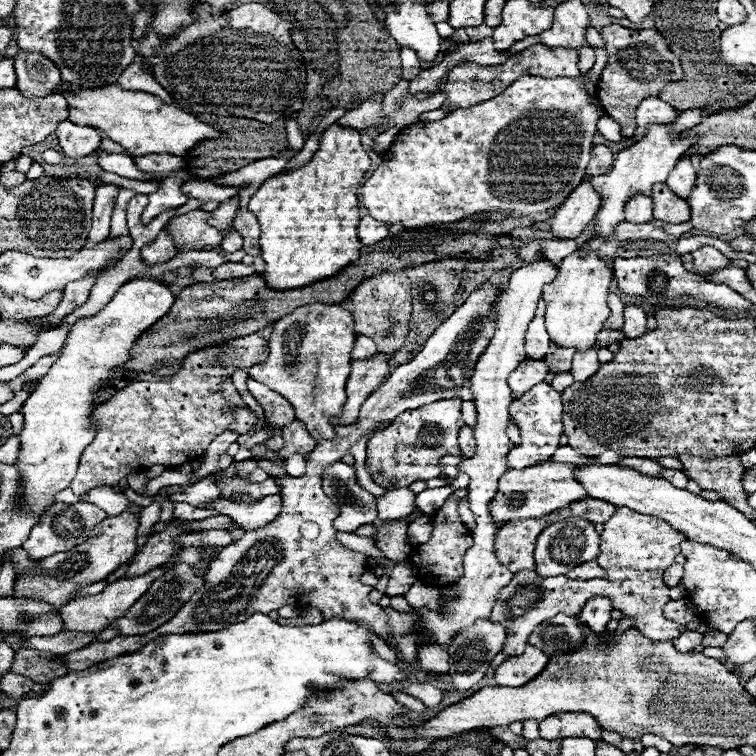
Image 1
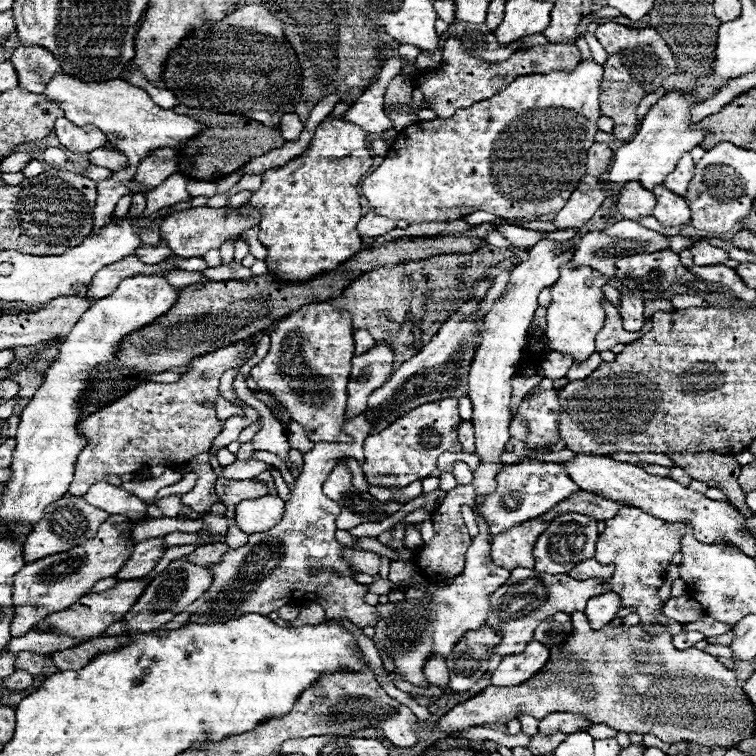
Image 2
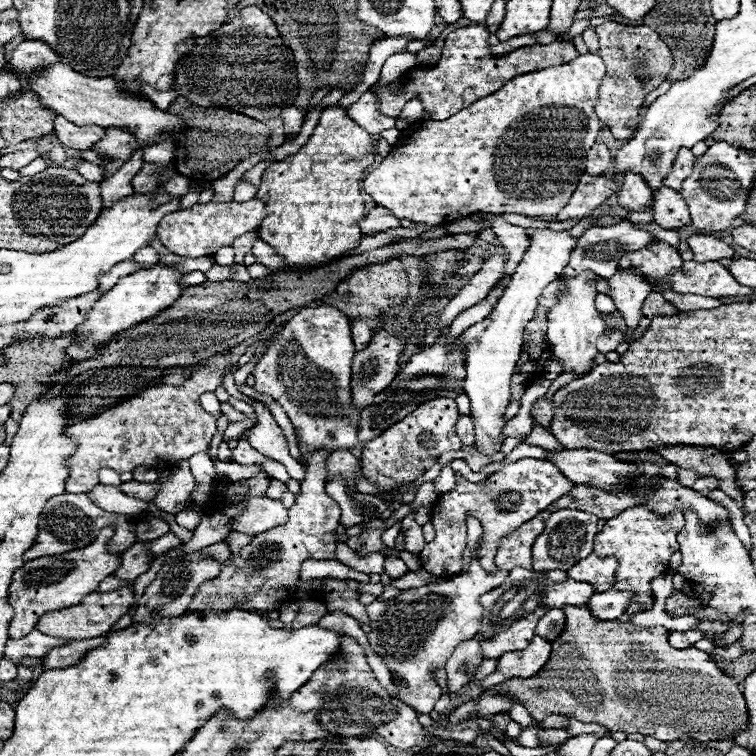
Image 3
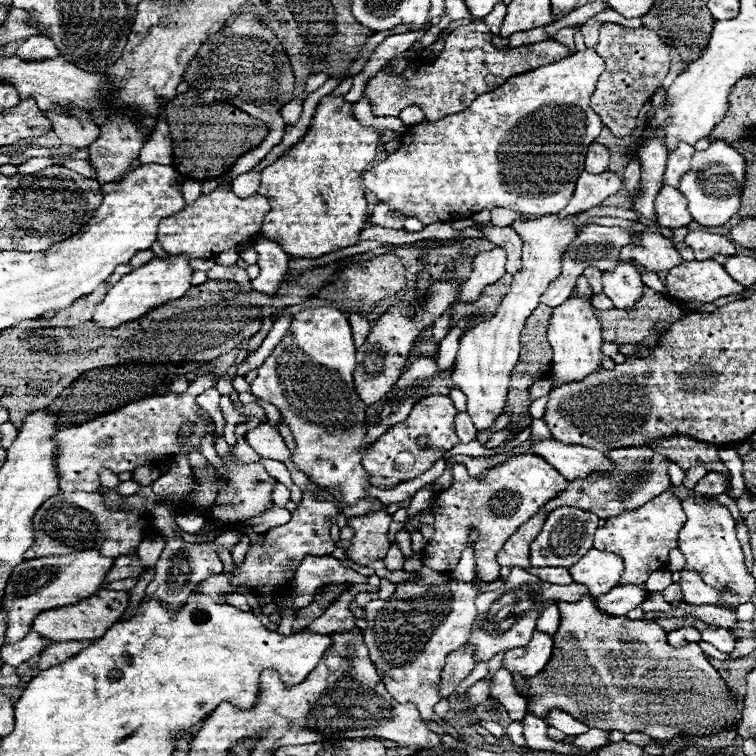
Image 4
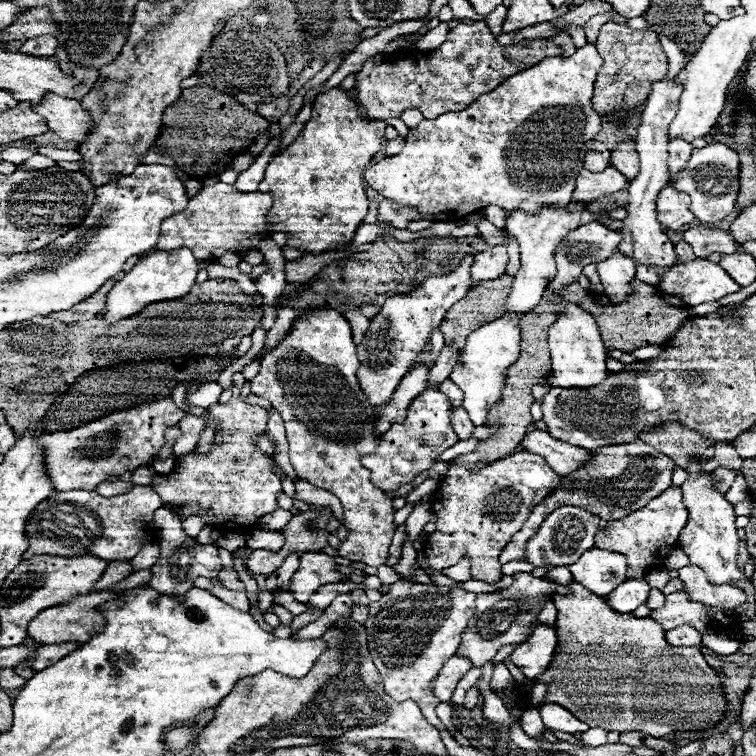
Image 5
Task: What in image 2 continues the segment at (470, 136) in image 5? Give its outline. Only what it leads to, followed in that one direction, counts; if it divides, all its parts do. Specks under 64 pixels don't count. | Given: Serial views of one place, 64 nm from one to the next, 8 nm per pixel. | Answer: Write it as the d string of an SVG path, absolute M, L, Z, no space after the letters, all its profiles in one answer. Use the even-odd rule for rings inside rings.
M590 60L580 62L570 74L550 72L518 76L500 94L476 102L470 108L456 110L450 118L416 122L398 132L398 140L392 142L384 162L362 182L362 194L368 198L372 212L392 220L406 220L408 224L452 222L478 210L502 218L556 214L586 174L588 148L594 144L594 134L598 132L596 120L600 118L598 94L602 72L604 70Z

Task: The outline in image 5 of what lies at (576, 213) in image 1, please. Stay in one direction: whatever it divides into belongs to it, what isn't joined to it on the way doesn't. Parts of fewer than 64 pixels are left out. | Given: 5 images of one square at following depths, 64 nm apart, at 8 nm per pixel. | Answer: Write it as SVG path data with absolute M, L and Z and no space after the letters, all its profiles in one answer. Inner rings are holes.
M606 168L604 172L598 172L598 174L582 170L580 176L576 178L576 190L574 190L572 202L568 204L568 210L572 212L576 204L588 206L590 202L610 196L618 190L624 190L626 184L628 180L616 168Z

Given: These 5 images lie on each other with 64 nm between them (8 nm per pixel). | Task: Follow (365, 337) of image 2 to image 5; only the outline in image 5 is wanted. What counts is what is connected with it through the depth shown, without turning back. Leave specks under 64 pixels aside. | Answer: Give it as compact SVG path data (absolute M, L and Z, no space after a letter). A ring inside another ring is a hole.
M350 310L350 312L346 312L344 316L346 316L346 320L348 320L348 322L350 322L350 326L352 326L354 342L356 342L356 344L360 344L360 342L362 342L362 338L364 338L364 334L366 334L366 330L368 330L370 320L368 320L362 312L358 312L358 310Z

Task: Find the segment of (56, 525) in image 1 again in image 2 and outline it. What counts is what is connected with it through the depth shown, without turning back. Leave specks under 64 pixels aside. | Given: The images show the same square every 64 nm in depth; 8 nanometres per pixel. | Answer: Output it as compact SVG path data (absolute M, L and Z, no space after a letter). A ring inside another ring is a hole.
M58 498L54 504L50 504L44 512L44 518L40 522L34 524L30 536L24 542L24 560L26 562L34 562L38 558L46 558L58 552L66 552L74 546L82 546L86 540L90 540L98 526L102 524L102 520L108 518L108 512L90 506L84 498Z

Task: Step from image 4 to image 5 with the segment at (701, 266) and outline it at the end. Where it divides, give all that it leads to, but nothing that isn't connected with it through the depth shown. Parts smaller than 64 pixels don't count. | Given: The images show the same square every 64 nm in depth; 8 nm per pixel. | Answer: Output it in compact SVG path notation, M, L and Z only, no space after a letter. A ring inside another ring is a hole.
M696 258L692 262L686 262L686 264L672 266L662 276L662 282L660 282L658 290L660 290L662 298L672 306L696 306L696 304L702 304L702 302L720 300L722 296L732 294L732 292L740 292L738 284L720 268L720 264L710 262L710 260L700 260L700 258Z

